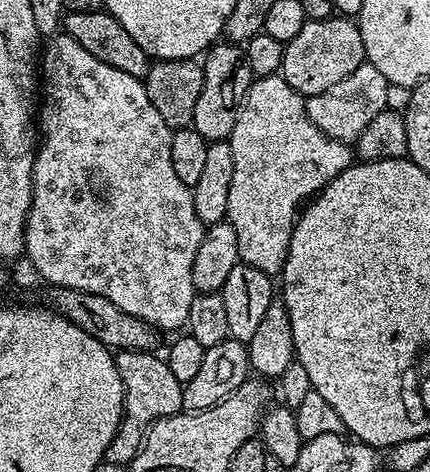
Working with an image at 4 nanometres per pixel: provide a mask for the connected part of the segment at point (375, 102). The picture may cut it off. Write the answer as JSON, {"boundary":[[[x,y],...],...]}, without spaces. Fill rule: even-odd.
{"boundary":[[[363,64],[356,68],[356,72],[352,72],[352,76],[340,80],[340,84],[319,94],[309,95],[306,98],[306,111],[320,132],[341,142],[354,144],[368,128],[368,124],[372,123],[373,117],[386,109],[389,87],[390,83],[384,80],[384,76],[380,76],[380,72],[376,72],[374,66]]]}

